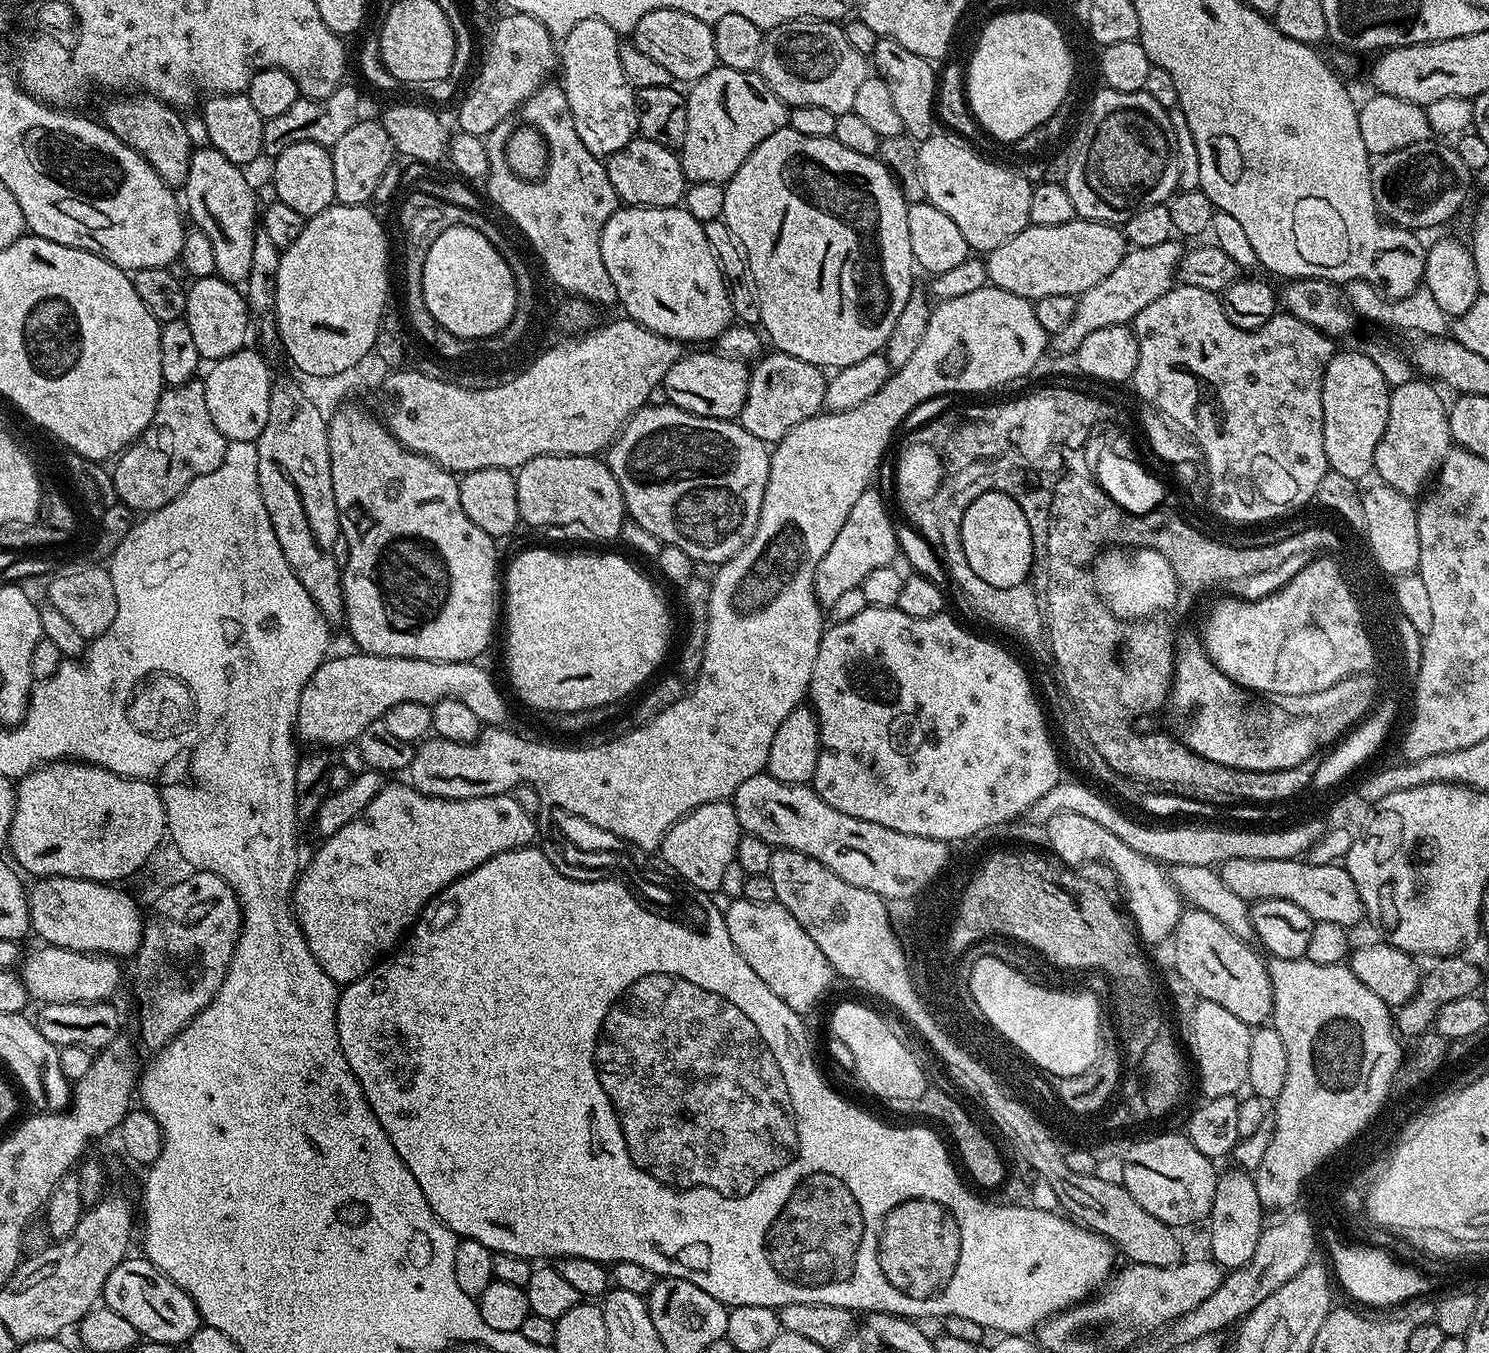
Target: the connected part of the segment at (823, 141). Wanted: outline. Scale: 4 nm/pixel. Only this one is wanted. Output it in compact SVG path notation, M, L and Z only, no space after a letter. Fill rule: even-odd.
M785 126L764 144L759 144L750 154L746 162L724 185L726 202L723 219L726 226L736 235L736 241L744 249L746 272L752 281L754 299L760 304L760 323L763 335L772 339L771 347L778 352L785 352L794 358L802 358L802 362L810 362L825 370L839 370L846 366L854 366L862 362L862 358L877 355L887 344L894 330L894 322L898 322L898 314L902 314L902 306L906 306L906 298L910 298L914 281L914 261L910 250L910 229L906 227L908 201L900 193L896 180L888 173L884 163L878 158L870 158L866 154L854 154L846 146L836 143L833 137L806 138L798 134L798 130Z

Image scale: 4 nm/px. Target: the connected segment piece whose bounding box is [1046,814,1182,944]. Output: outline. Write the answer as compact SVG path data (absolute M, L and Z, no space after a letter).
M1058 814L1050 818L1046 825L1048 844L1052 852L1064 866L1090 864L1099 862L1108 864L1120 881L1123 899L1126 901L1126 911L1136 924L1141 941L1156 944L1159 940L1167 941L1173 935L1180 921L1182 897L1180 891L1172 885L1171 875L1155 860L1138 854L1122 842L1110 830L1098 826L1091 818L1082 818L1079 814Z

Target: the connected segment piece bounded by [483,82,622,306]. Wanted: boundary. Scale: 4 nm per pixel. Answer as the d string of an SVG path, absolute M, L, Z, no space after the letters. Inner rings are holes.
M545 82L535 94L516 111L510 113L494 130L490 130L487 136L483 137L486 146L486 158L488 159L488 196L512 219L512 224L528 239L530 247L536 251L538 259L544 263L548 276L572 298L587 300L593 306L599 304L617 303L614 282L610 282L610 274L606 274L606 262L602 262L602 246L600 235L602 226L614 214L617 208L621 207L622 201L616 195L614 186L610 186L608 169L605 161L596 157L586 150L582 140L578 138L578 132L574 128L574 114L570 114L570 102L566 102L566 94L559 83ZM523 127L530 127L541 135L545 142L548 160L545 163L545 170L540 177L522 178L517 171L510 166L509 151L506 149L510 138Z

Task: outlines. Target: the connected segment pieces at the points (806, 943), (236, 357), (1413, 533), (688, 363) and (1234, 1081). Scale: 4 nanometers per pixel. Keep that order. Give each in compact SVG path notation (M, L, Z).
M736 898L730 910L724 913L724 921L730 942L734 942L738 954L746 958L750 970L754 970L754 974L758 974L790 1010L807 1014L823 998L824 991L832 984L834 971L814 938L798 924L798 919L785 905Z
M245 346L239 352L230 354L226 358L215 361L203 377L204 393L206 394L206 410L210 410L210 418L214 418L214 426L223 434L224 439L231 442L254 442L262 434L266 426L266 418L270 418L270 394L274 373L268 369L268 364L256 352L251 352L251 347Z
M1379 482L1368 493L1363 493L1360 501L1365 516L1365 530L1368 536L1369 550L1376 565L1389 577L1404 576L1420 567L1418 562L1418 518L1417 505L1413 497L1404 496L1388 484Z
M719 350L692 352L689 356L687 353L681 355L674 366L670 366L662 392L668 395L665 396L667 403L690 414L719 420L736 420L742 410L742 402L746 402L749 371L749 365L745 361L734 356L725 356Z
M1200 1000L1196 1005L1194 1014L1190 1018L1192 1024L1192 1056L1196 1059L1196 1072L1200 1075L1200 1088L1205 1097L1209 1100L1219 1096L1236 1096L1239 1088L1242 1089L1248 1082L1248 1071L1250 1070L1250 1038L1253 1029L1242 1023L1230 1010L1218 1006L1218 1002Z

